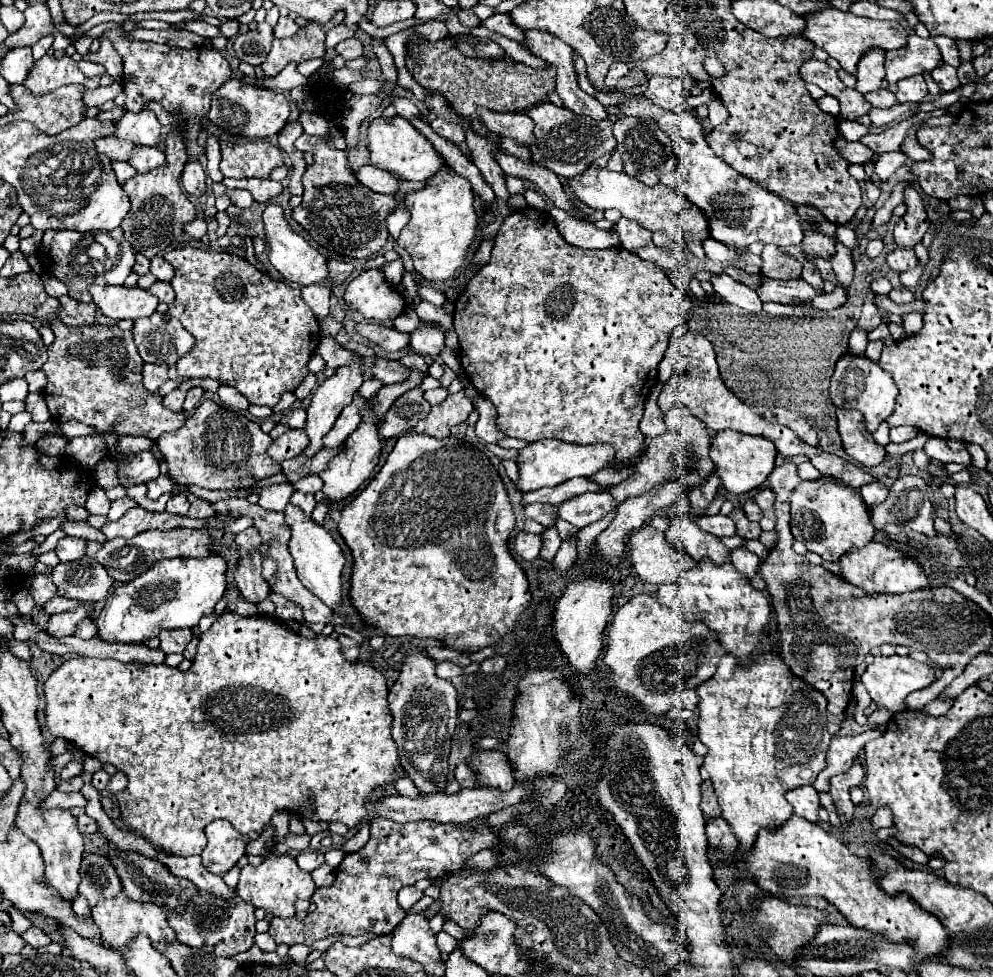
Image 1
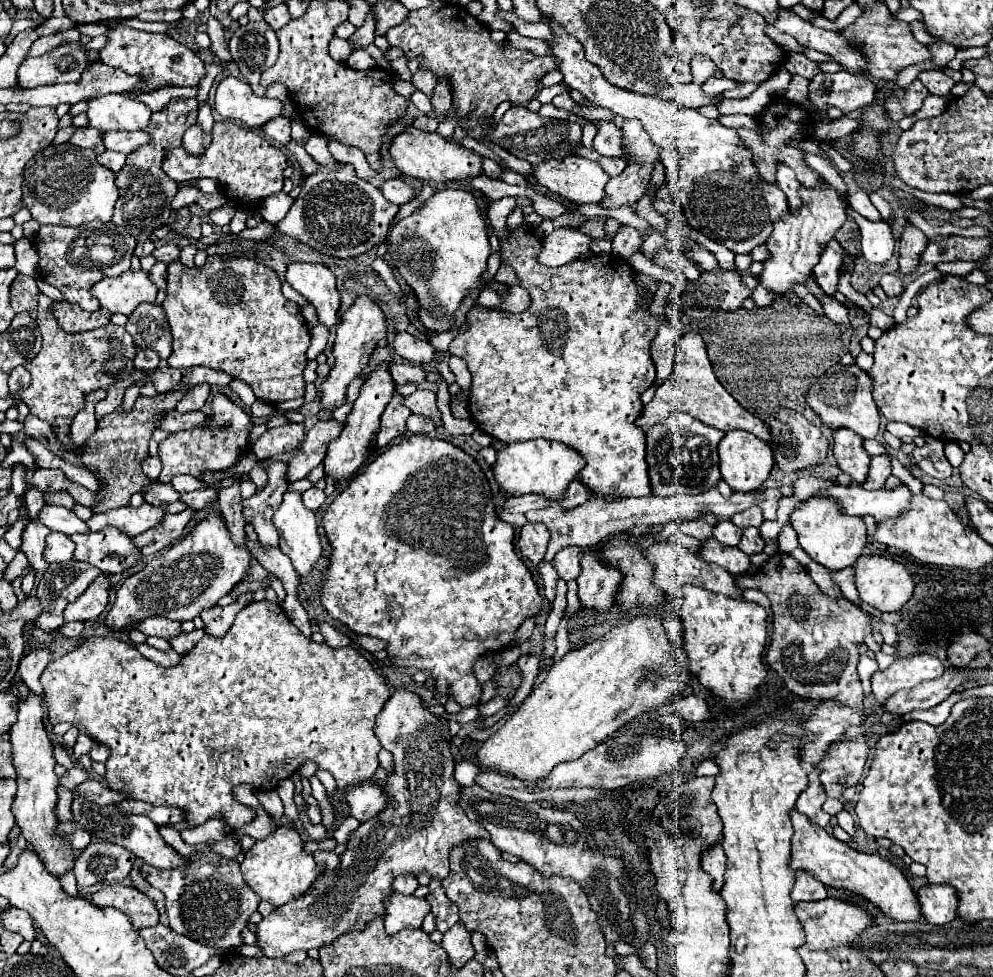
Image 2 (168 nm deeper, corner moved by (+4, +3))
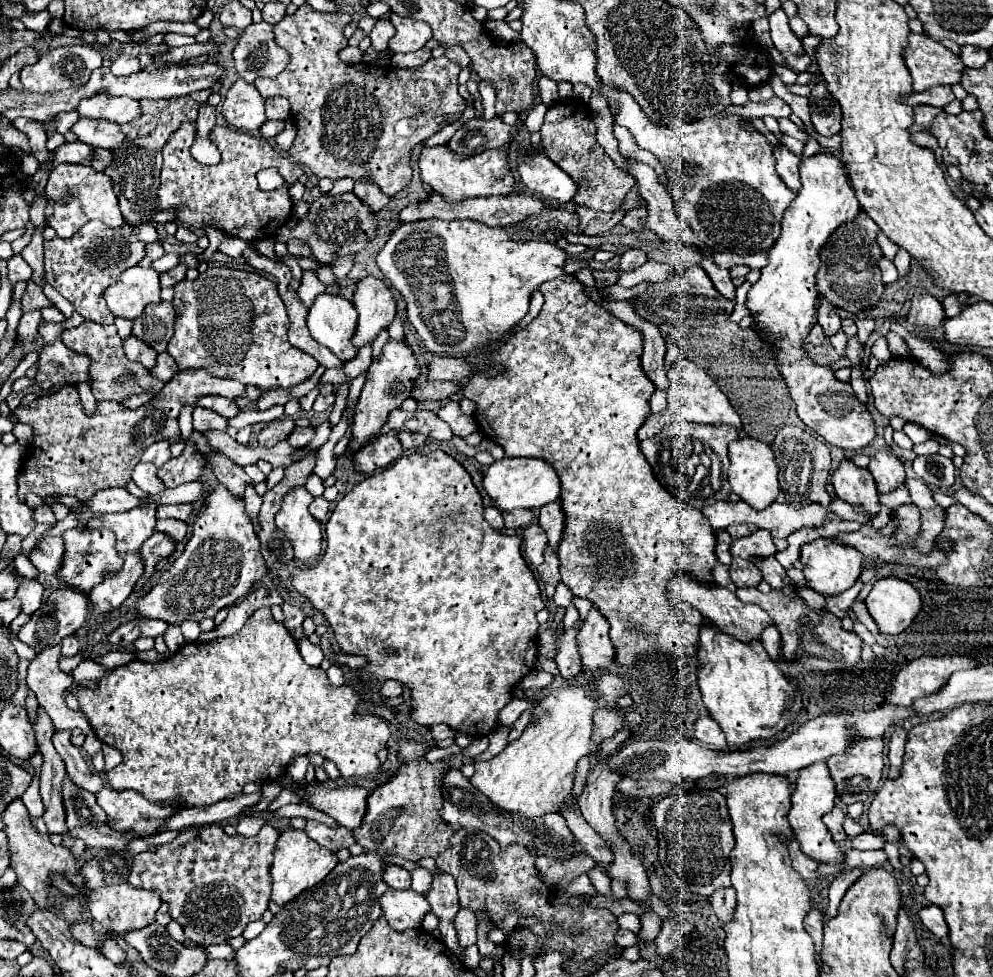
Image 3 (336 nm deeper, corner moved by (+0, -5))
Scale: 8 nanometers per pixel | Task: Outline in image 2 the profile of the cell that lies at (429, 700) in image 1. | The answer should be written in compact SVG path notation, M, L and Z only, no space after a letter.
M397 688L383 710L377 716L377 738L385 750L393 754L393 774L387 778L385 790L393 794L393 804L387 806L377 818L363 822L351 836L347 850L341 854L339 866L331 874L321 874L311 886L309 894L297 898L297 902L275 908L257 924L259 946L269 958L283 958L295 950L311 950L333 942L339 934L365 930L373 918L383 918L385 902L393 894L393 880L401 874L427 872L431 880L445 880L449 876L449 854L461 842L475 838L489 838L489 832L479 824L471 822L459 806L459 786L453 778L453 756L449 752L449 740L445 736L445 722L425 708L421 696L407 688Z

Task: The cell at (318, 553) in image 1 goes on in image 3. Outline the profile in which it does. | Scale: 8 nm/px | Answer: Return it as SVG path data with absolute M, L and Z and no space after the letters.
M295 486L285 494L281 510L275 514L275 524L295 546L295 560L317 560L321 552L321 524L309 514L313 496L305 486Z

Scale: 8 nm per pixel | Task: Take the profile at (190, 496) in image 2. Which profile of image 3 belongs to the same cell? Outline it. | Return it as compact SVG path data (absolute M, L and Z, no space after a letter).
M175 504L175 506L157 506L157 518L175 518L187 522L187 516L193 512L191 504Z

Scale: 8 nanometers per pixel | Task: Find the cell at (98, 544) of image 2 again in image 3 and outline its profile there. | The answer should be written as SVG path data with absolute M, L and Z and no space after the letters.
M67 530L63 532L65 560L61 562L61 570L55 574L61 582L89 592L95 584L101 582L105 572L115 572L121 568L121 556L115 550L115 536L109 530Z

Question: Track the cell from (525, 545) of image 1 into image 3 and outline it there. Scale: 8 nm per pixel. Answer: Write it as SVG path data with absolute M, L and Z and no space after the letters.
M537 522L529 524L523 530L523 540L525 540L525 556L533 566L539 566L543 562L543 550L547 546L547 534L541 530Z

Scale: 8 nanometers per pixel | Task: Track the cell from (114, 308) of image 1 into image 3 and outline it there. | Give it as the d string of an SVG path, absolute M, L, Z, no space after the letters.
M133 266L103 292L109 310L117 318L135 320L149 302L161 302L159 272L153 268Z

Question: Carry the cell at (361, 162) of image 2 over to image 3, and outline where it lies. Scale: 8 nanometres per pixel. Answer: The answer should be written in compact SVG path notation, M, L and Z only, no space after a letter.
M355 182L355 190L353 194L357 198L361 198L361 202L365 202L369 206L371 214L377 214L379 210L383 210L389 204L389 196L385 196L375 184L365 184L365 182Z

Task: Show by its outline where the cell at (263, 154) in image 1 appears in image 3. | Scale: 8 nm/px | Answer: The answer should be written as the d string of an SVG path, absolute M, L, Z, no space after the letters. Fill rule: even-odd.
M181 124L181 128L169 136L169 142L163 148L163 170L161 184L157 190L157 210L175 210L177 222L183 222L191 228L213 226L249 244L265 238L275 238L277 230L287 224L293 214L289 186L305 174L303 168L289 158L281 158L279 150L275 150L265 138L251 136L249 132L215 126L209 138L215 146L219 146L219 152L223 154L221 162L215 166L199 164L191 156L189 150L195 142L195 126ZM269 166L275 166L279 170L281 178L285 180L285 186L271 192L263 192L257 186L257 172Z

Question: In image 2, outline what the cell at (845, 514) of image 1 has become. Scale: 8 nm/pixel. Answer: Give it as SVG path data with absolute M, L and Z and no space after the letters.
M811 496L807 500L801 500L797 508L791 512L791 526L799 536L801 548L815 562L819 562L829 570L841 570L855 564L855 560L861 556L867 544L867 526L863 518L843 514L841 502L835 502L835 498Z

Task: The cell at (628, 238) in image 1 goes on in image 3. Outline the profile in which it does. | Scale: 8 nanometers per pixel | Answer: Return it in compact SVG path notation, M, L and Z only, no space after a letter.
M627 250L621 260L619 260L619 268L625 270L625 272L631 272L631 270L637 270L639 266L643 266L647 260L645 260L645 254L639 252L639 250Z

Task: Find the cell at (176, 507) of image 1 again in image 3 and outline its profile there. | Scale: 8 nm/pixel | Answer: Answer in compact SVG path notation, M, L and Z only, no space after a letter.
M139 462L133 470L133 482L147 494L159 494L161 490L165 490L165 486L155 476L155 472L157 472L157 466L153 466L151 462Z

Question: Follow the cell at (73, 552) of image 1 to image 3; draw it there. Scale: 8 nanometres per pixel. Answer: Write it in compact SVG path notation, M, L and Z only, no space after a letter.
M43 536L29 552L31 564L43 574L55 574L63 560L63 542L59 536Z

